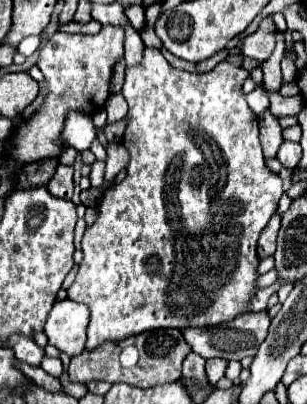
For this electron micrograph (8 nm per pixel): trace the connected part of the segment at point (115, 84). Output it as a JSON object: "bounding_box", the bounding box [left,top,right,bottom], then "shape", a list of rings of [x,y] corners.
{"bounding_box":[110,60,126,94],"shape":[[[122,60],[120,64],[116,64],[116,76],[114,76],[110,82],[110,94],[120,92],[122,84],[124,84],[124,70],[126,70],[126,64],[124,64],[124,60]]]}

